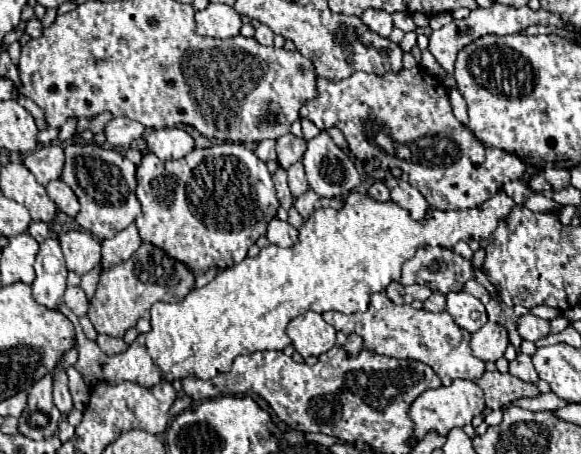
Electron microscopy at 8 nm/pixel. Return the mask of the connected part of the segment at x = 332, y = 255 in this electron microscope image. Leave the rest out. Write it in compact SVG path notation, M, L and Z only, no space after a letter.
M503 190L485 200L483 204L469 208L469 210L437 210L429 208L425 212L423 220L413 220L411 214L397 206L393 200L379 202L373 200L369 194L359 194L351 192L341 210L333 208L319 208L311 214L309 220L299 228L299 242L291 248L279 248L269 244L267 248L261 248L261 252L255 258L245 258L241 264L231 266L223 270L219 276L215 276L207 286L195 288L187 294L183 302L177 304L167 304L167 302L157 302L151 308L151 332L139 334L139 338L129 346L127 352L115 354L115 356L105 356L97 342L89 340L75 314L61 304L57 307L61 313L73 322L75 326L75 338L79 340L79 360L75 368L83 374L85 382L97 382L97 380L107 380L107 382L123 382L131 380L137 382L145 388L150 388L165 378L167 382L173 382L177 378L185 378L189 374L209 380L215 378L221 372L229 372L233 366L233 360L241 354L253 354L257 350L283 350L289 346L289 336L285 332L289 320L297 318L299 314L305 314L309 310L315 310L319 314L337 310L337 312L363 312L369 306L369 296L375 292L383 292L389 282L399 282L401 278L401 266L413 254L423 248L423 246L443 246L443 248L453 248L459 240L469 242L471 238L481 242L487 240L497 224L505 218L509 218L511 210L517 206L513 198L509 198Z

